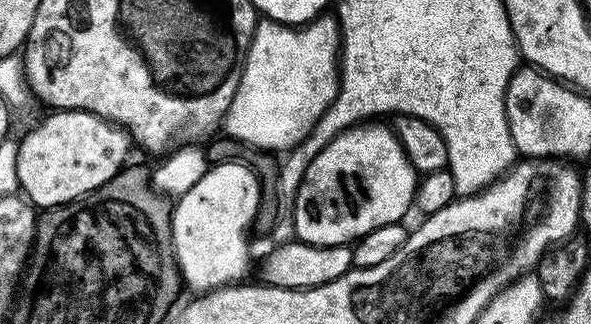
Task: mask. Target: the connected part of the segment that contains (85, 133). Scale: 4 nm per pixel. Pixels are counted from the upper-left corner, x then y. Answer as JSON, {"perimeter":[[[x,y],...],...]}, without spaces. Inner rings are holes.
{"perimeter":[[[57,110],[49,115],[18,142],[19,189],[37,208],[61,206],[84,197],[108,183],[129,161],[129,135],[107,118],[85,110]]]}

